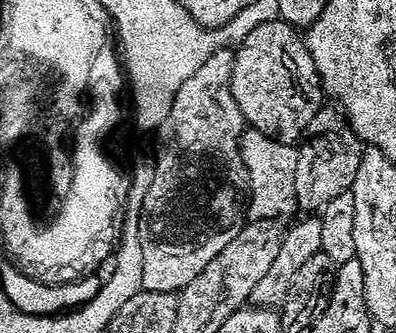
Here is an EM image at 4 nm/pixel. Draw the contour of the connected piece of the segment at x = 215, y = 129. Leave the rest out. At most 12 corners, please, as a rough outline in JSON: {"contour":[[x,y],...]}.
{"contour":[[230,48],[157,130],[142,288],[175,293],[244,224]]}

